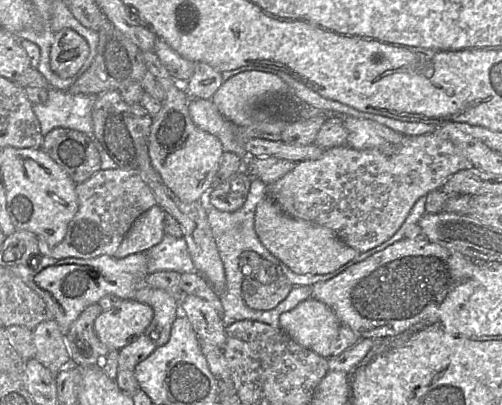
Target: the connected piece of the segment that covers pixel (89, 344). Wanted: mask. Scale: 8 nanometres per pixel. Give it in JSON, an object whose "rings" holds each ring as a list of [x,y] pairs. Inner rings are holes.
{"rings":[[[97,303],[88,306],[71,324],[65,341],[72,365],[99,369],[115,380],[119,350],[104,345],[94,330],[94,322],[102,311]]]}

